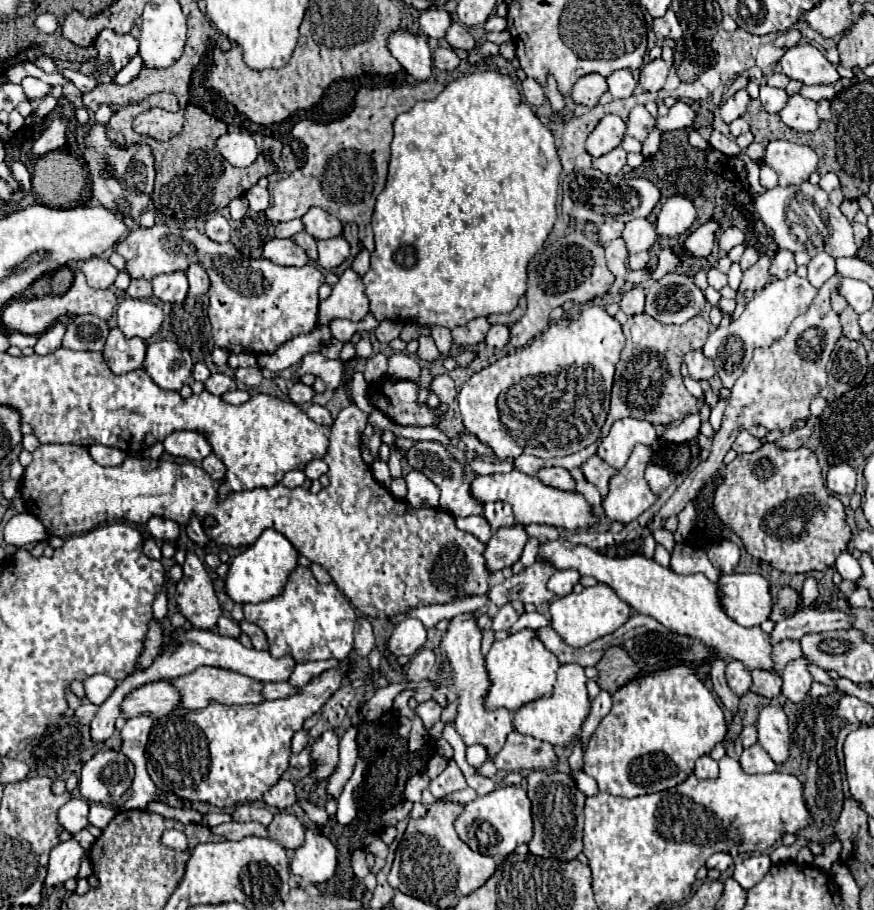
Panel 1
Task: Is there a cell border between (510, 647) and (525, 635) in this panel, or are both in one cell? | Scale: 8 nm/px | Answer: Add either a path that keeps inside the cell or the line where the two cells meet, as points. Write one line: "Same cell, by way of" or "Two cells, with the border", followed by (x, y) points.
Same cell, by way of (516, 638)

